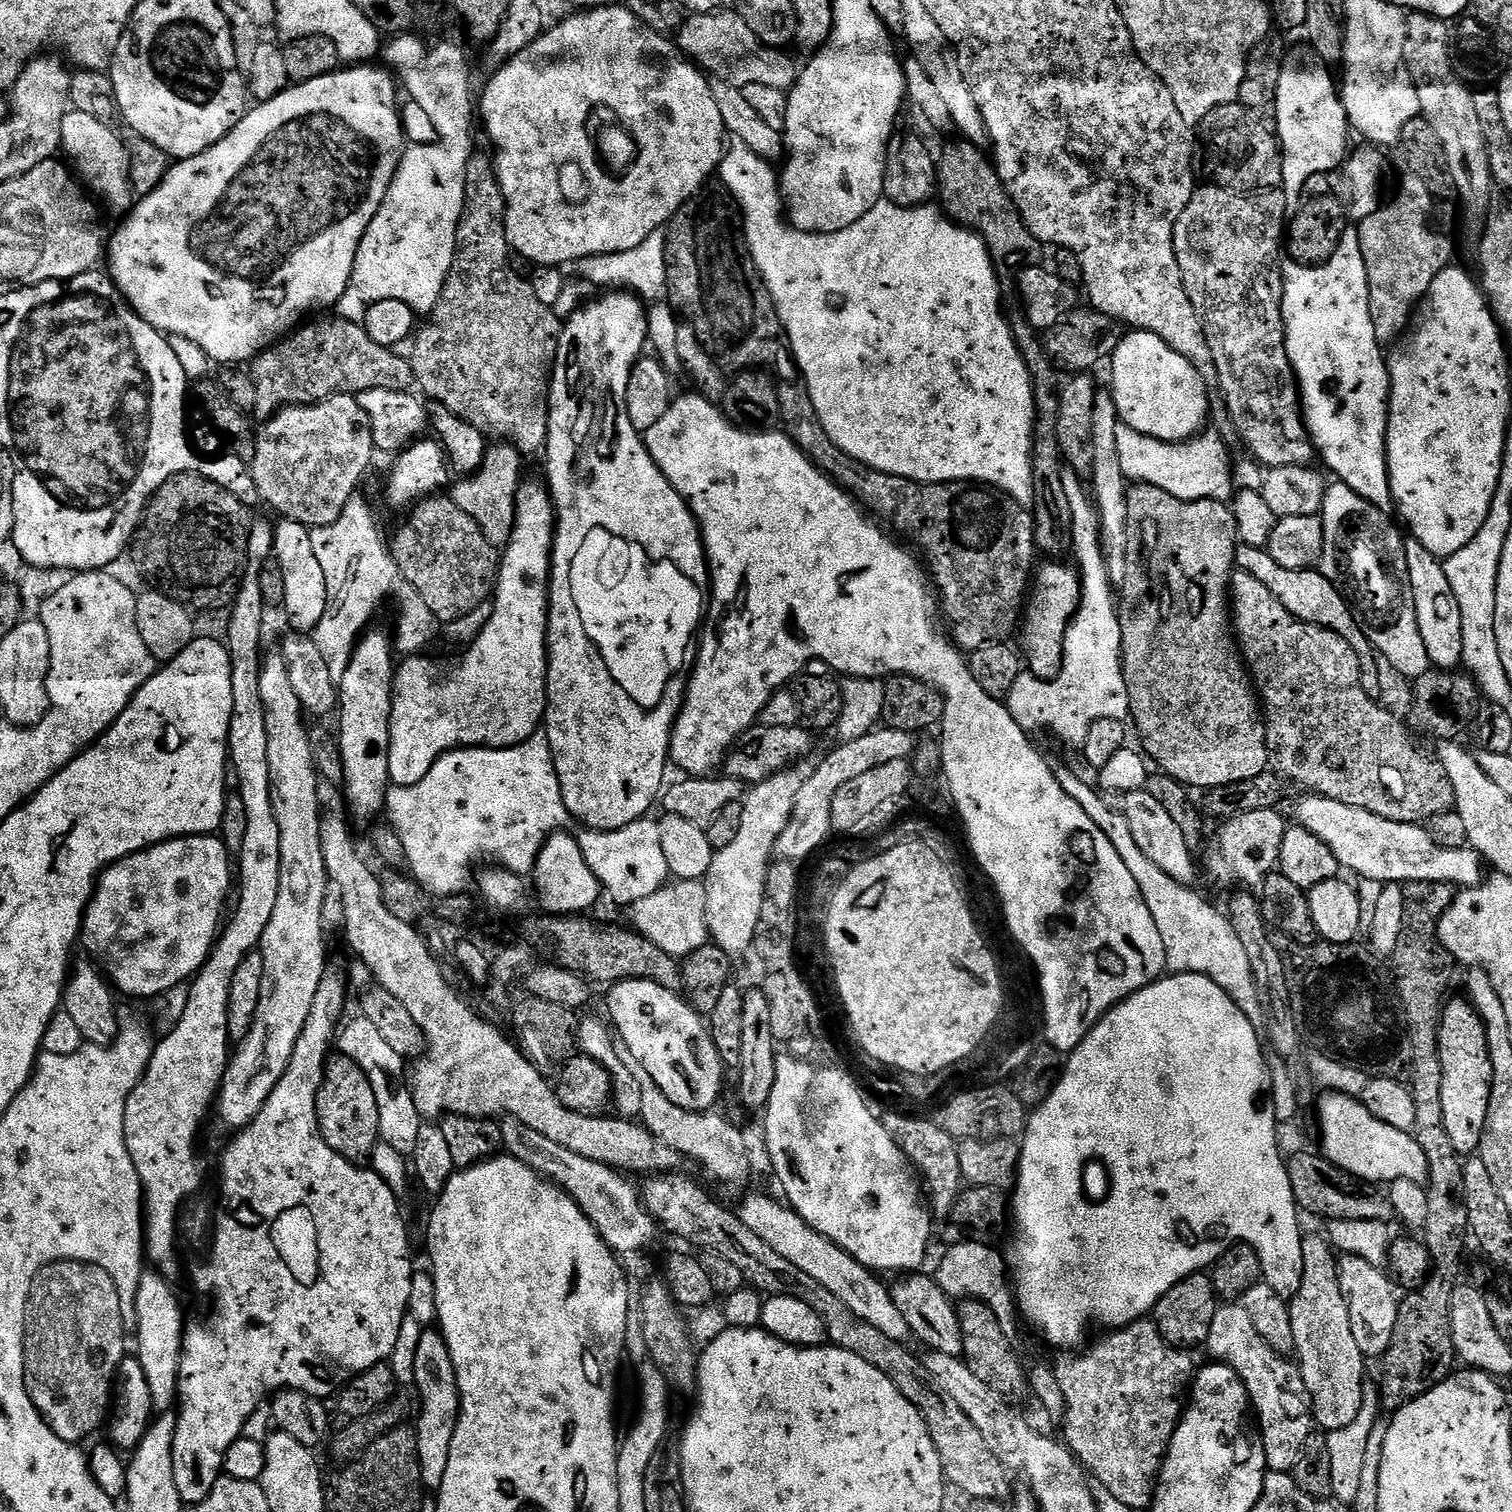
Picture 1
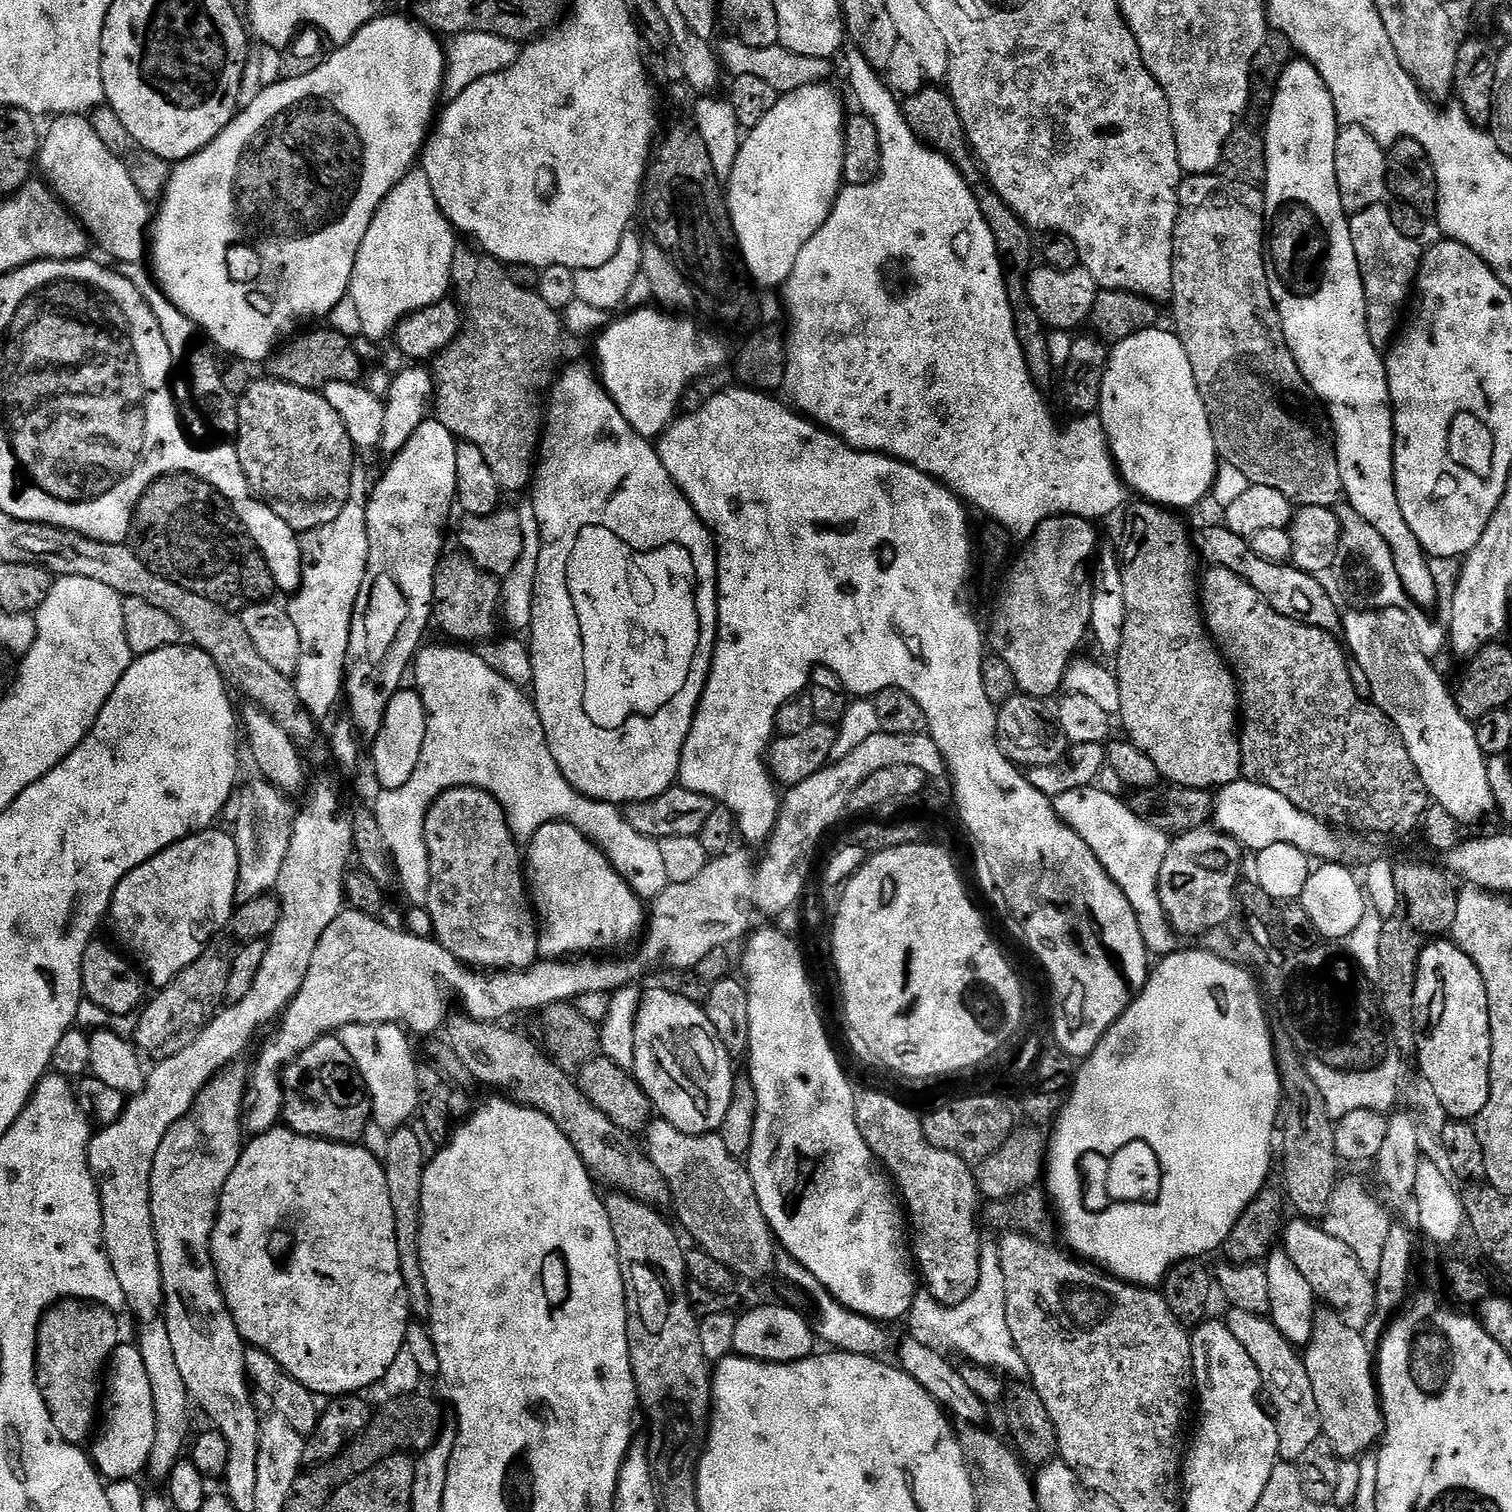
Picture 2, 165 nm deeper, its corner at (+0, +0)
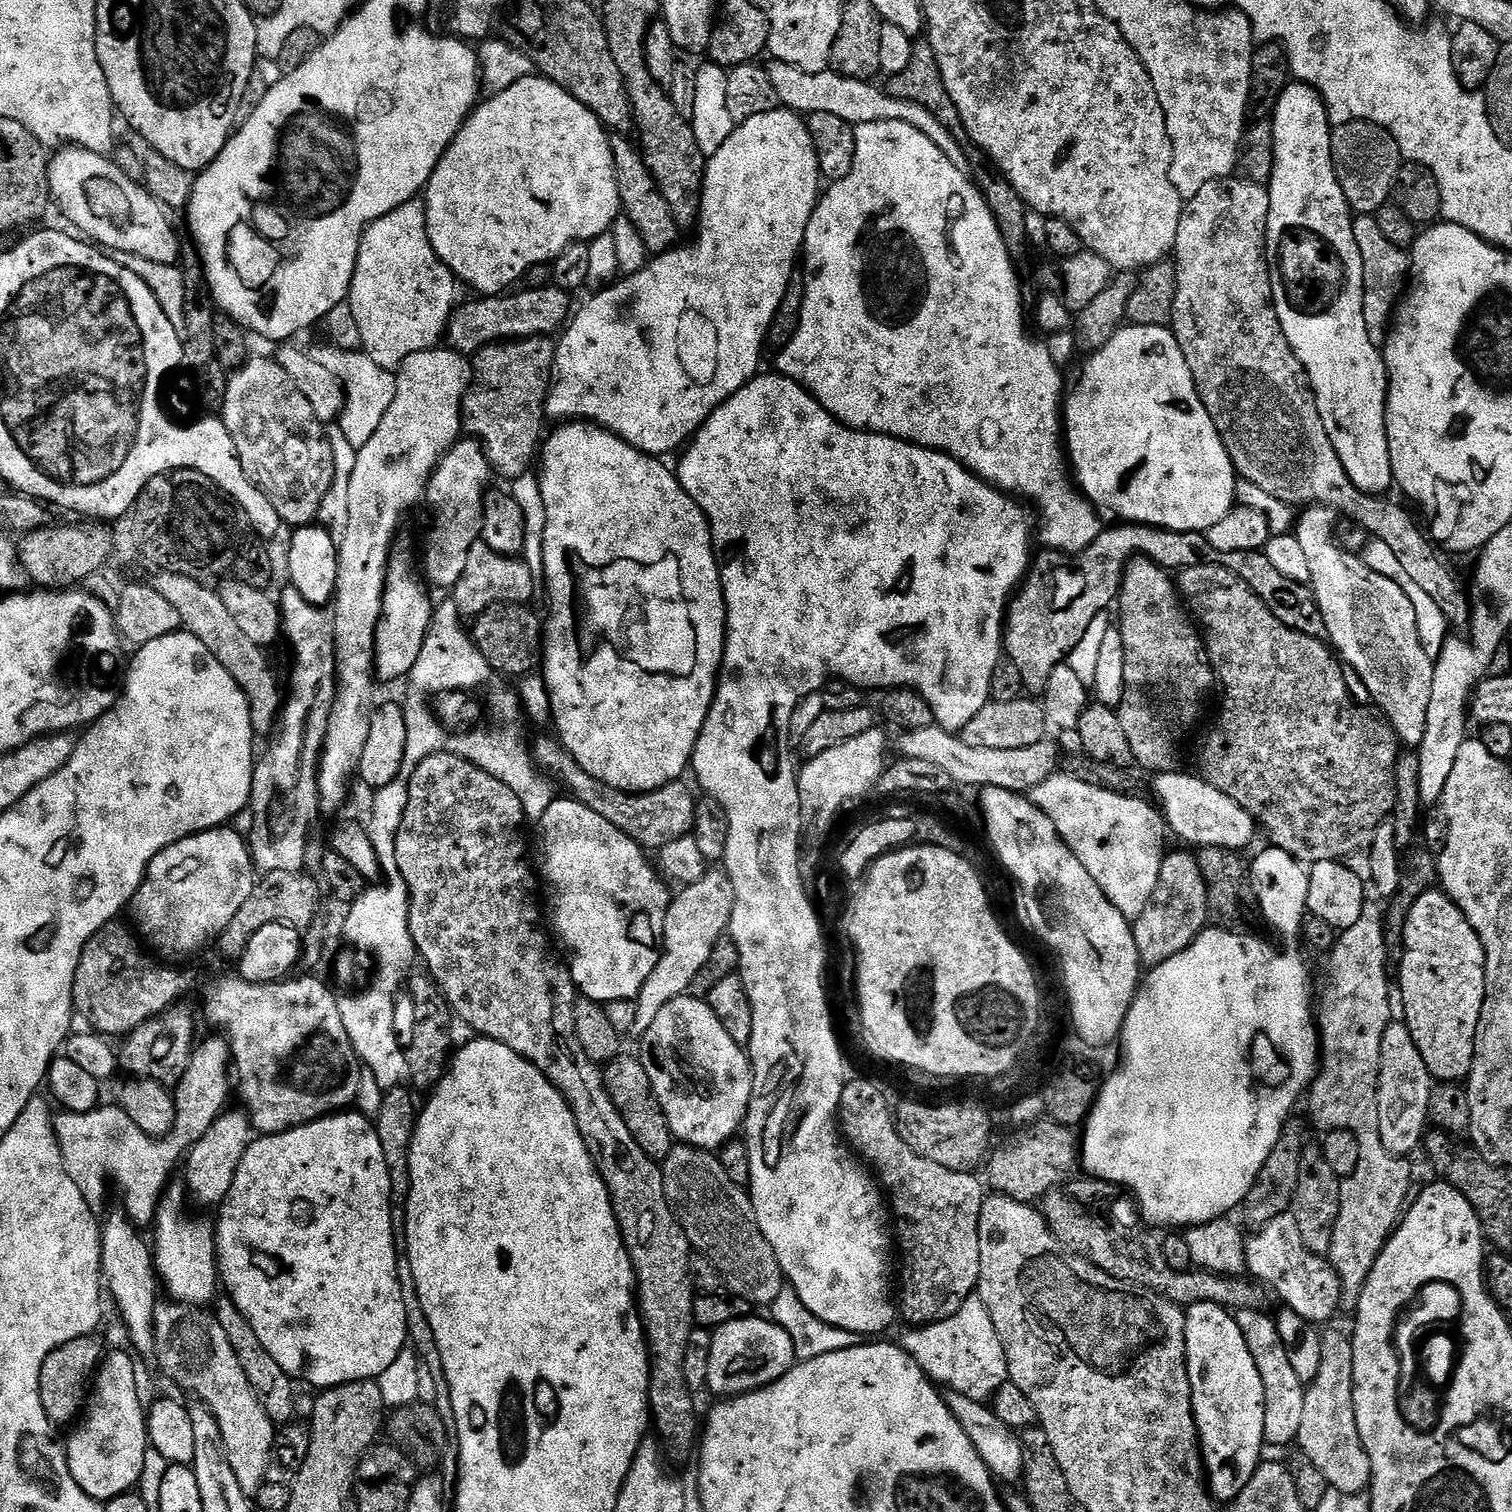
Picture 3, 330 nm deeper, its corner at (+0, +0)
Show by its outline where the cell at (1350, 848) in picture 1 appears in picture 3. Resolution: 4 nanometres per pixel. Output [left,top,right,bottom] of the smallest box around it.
[1152,770,1258,849]

